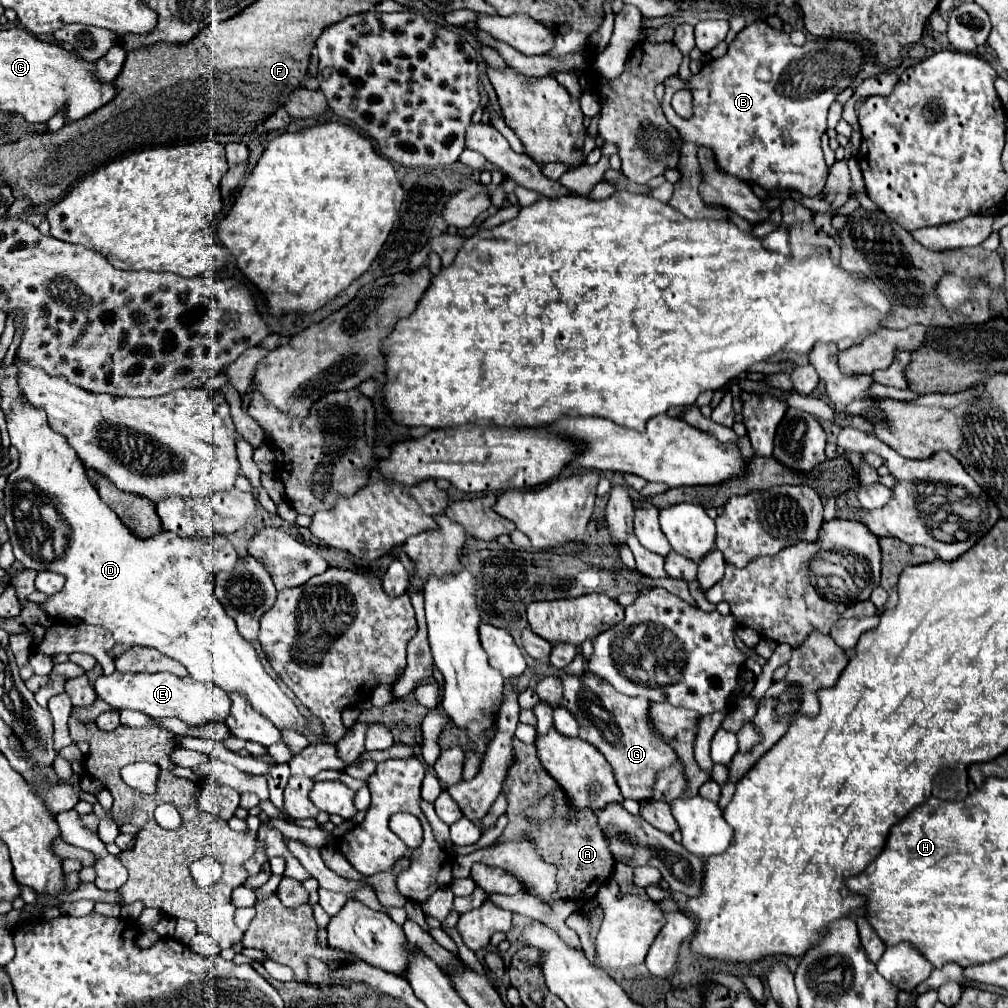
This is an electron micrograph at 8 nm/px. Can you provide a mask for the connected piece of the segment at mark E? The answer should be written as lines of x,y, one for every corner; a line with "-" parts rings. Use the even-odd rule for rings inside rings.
114,672
110,676
102,674
94,682
94,690
100,700
104,700
106,704
110,704
116,710
132,708
132,710
140,710
140,712
144,712
148,716
156,716
156,718
174,716
190,726
200,726
200,724
212,722
212,720
222,722
230,714
230,698
222,688
218,688
216,684
198,684
190,676
180,678
180,676
174,676
168,672
156,672
156,674

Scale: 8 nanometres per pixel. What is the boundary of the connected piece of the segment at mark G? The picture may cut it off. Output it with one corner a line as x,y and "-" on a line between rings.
590,670
582,676
562,672
558,678
564,686
560,706
570,710
578,720
580,738
598,748
598,752
602,752
602,756
610,762
622,796
636,802
652,800
656,774
674,764
678,756
674,748
654,732
654,726
650,724
650,700
642,696
624,696

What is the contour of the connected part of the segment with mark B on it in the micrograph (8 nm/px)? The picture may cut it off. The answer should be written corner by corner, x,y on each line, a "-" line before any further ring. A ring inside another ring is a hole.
756,20
756,22
748,24
742,32
738,32
738,36
734,38
734,42
728,46
728,52
726,52
724,58
706,62
706,64
700,68
700,72
694,74
694,76
690,76
688,80
682,80
678,74
676,74
676,76
668,76
668,78
664,80
662,112
664,112
666,120
670,120
670,124
674,124
674,128
678,128
678,134
682,136
680,164
678,164
678,172
680,172
682,178
680,178
680,182
674,184
674,194
672,194
672,198
670,198
668,204
670,204
674,210
682,212
682,214
684,214
686,218
690,218
690,220
694,220
694,218
730,220
728,210
726,210
724,206
706,206
704,200
702,200
700,194
698,194
698,184
702,182
702,170
700,170
696,152
698,152
698,148
702,148
702,146
704,146
704,148
712,148
714,160
720,164
720,170
722,170
722,172
732,174
732,176
736,176
738,180
742,180
742,182
746,182
746,184
758,184
758,186
762,186
764,190
798,190
802,196
816,196
818,192
822,192
822,188
824,188
824,184
826,184
826,176
828,176
828,168
826,168
826,164
824,164
824,154
822,154
822,146
820,146
820,136
826,132
826,114
828,114
830,104
836,100
836,96
838,96
844,88
848,88
848,86
852,84
852,80
854,80
854,76
856,76
856,72
858,72
860,66
862,66
862,52
860,52
860,48
856,48
856,46
850,44
850,42
844,42
844,40
810,40
810,42
806,42
804,46
794,46
794,44
790,42
790,36
788,36
786,32
770,28
764,20
-
680,84
682,84
684,88
688,88
688,90
692,92
692,96
694,96
694,116
692,116
690,120
680,118
680,116
674,112
672,104
670,104
674,92
680,88

